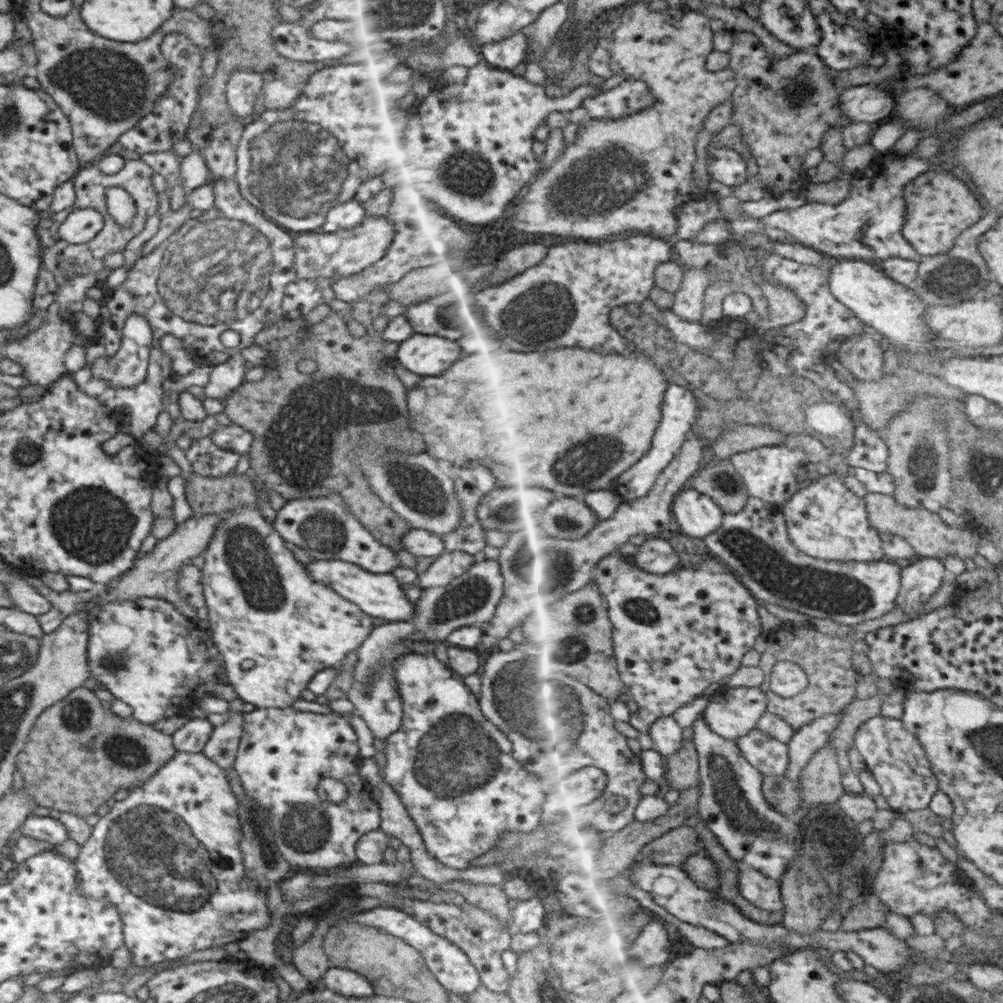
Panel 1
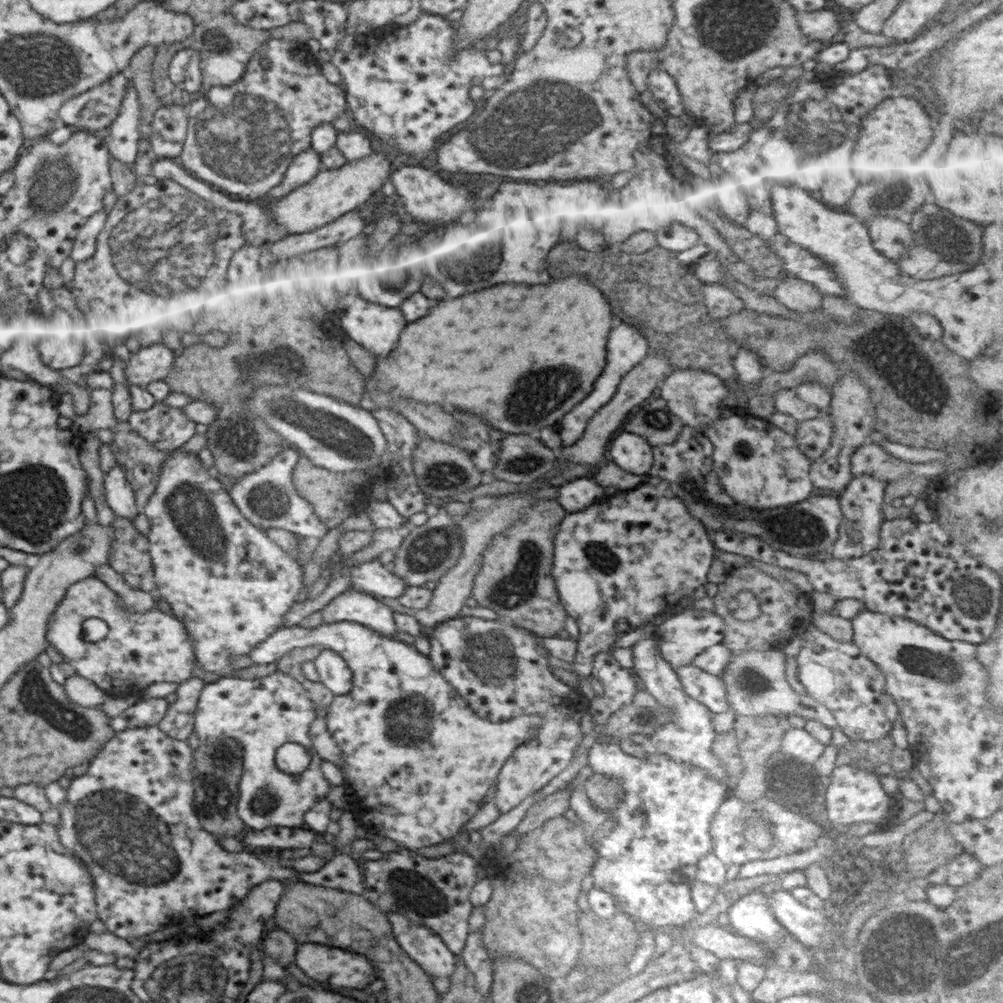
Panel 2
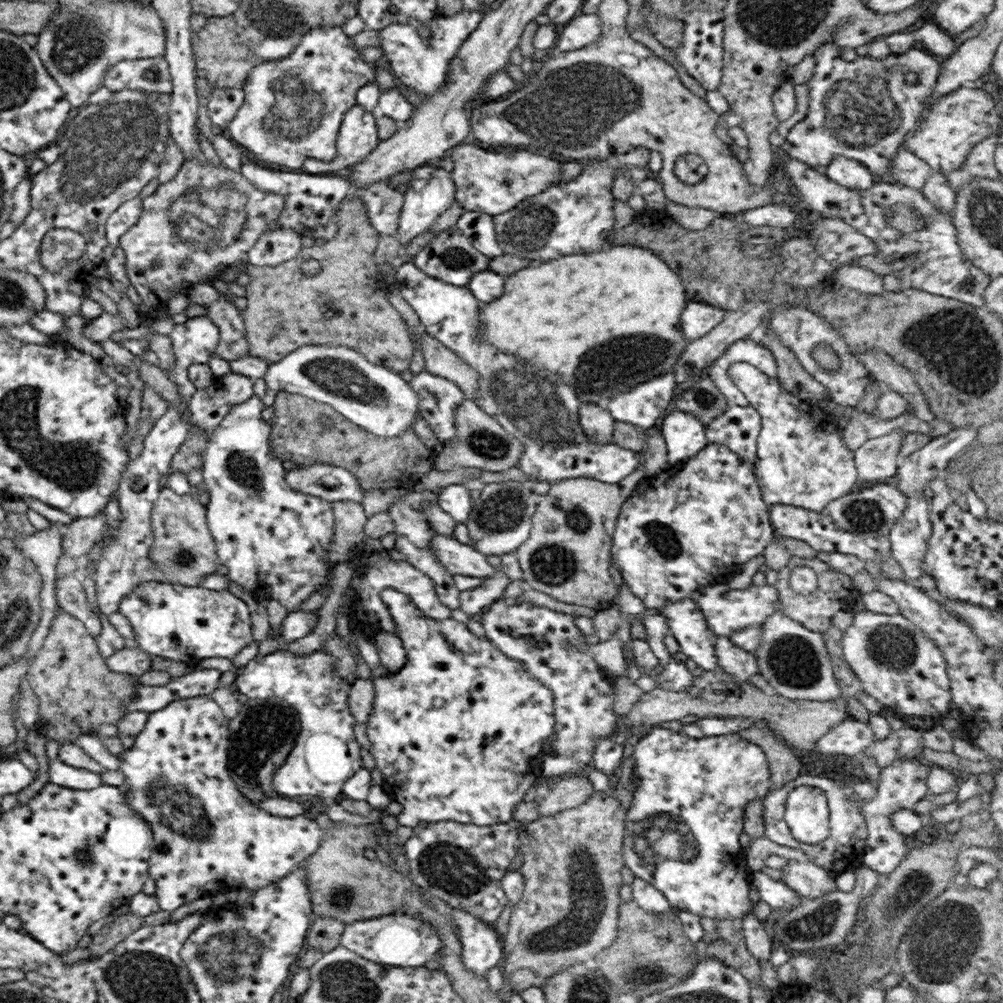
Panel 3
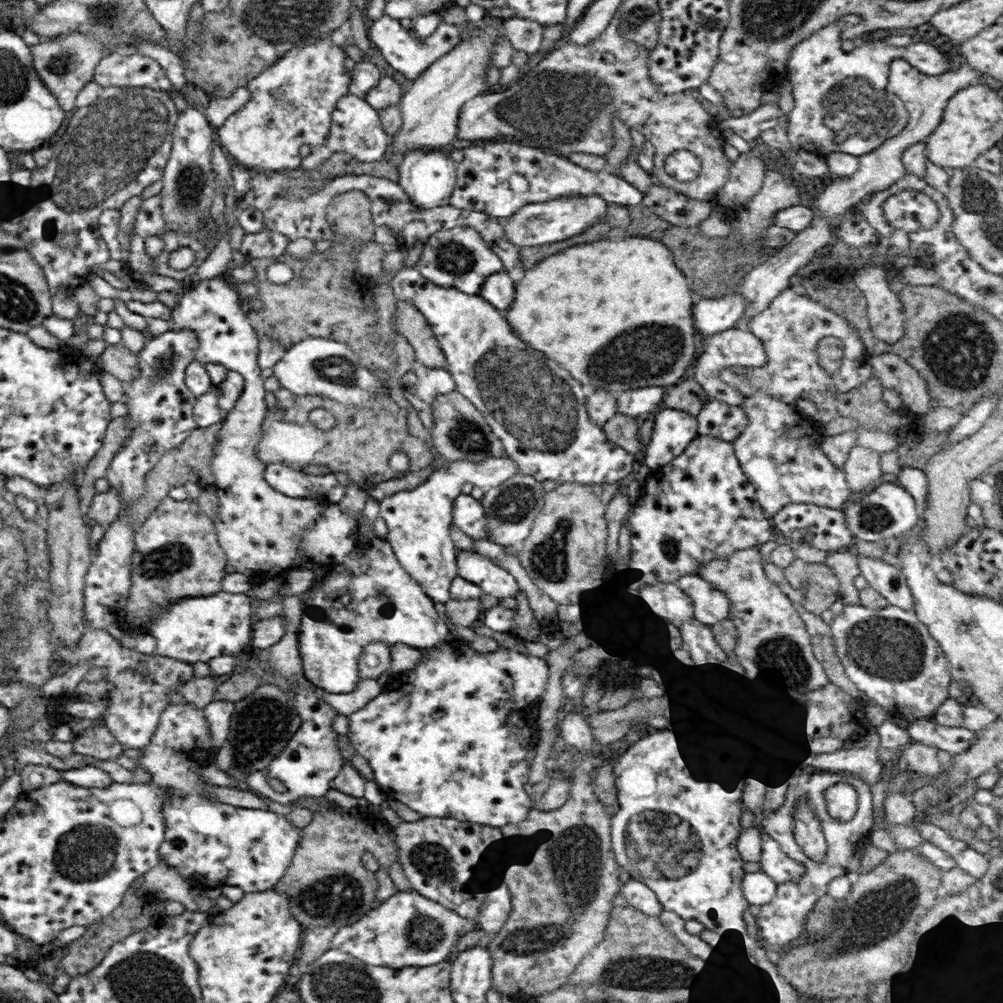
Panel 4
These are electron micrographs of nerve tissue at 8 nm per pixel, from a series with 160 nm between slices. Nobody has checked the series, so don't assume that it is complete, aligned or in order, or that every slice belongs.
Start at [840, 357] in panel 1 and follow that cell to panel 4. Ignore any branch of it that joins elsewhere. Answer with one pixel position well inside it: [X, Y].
[885, 322]

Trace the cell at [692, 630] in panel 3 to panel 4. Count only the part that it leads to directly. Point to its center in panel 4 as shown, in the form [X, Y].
[666, 600]

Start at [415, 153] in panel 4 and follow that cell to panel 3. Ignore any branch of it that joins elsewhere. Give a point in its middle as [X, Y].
[429, 192]

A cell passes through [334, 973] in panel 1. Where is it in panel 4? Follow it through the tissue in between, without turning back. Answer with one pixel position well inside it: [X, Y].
[410, 932]

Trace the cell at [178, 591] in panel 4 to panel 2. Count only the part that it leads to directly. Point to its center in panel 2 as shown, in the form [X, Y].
[129, 559]

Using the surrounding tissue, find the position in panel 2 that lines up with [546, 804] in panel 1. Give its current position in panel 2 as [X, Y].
[505, 764]

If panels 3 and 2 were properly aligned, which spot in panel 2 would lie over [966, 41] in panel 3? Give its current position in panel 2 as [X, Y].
[913, 51]

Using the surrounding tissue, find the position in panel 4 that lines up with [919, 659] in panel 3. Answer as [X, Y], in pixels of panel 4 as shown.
[919, 659]

